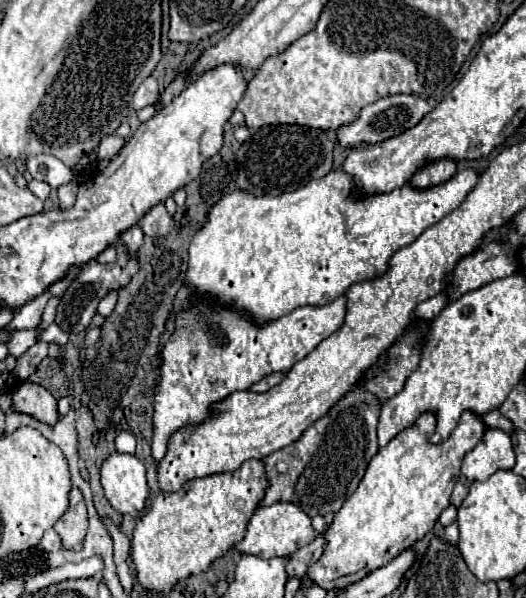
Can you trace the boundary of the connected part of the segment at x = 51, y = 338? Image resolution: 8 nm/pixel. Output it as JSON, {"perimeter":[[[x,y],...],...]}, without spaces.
{"perimeter":[[[51,324],[49,328],[45,328],[41,334],[39,334],[39,340],[45,340],[49,344],[57,344],[57,346],[63,346],[67,342],[67,334],[59,328],[59,324]]]}

